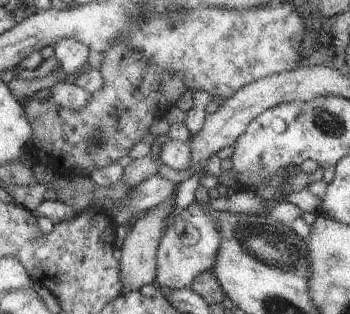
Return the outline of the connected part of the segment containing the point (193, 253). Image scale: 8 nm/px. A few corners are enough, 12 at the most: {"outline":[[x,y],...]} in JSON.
{"outline":[[181,211],[159,241],[155,284],[190,288],[215,266],[216,220]]}

